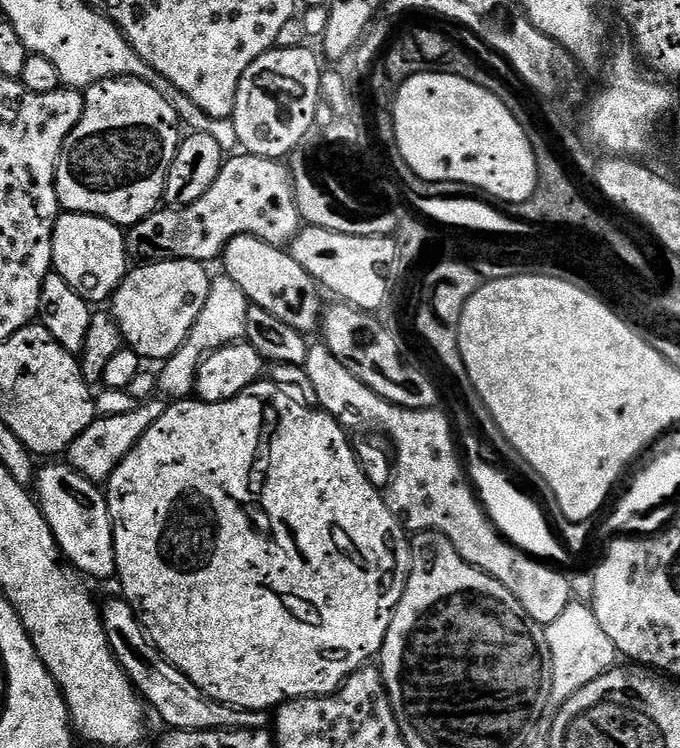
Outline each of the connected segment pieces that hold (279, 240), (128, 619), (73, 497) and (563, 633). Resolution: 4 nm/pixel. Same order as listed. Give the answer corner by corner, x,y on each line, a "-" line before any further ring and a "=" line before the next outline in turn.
247,154
227,157
210,190
185,208
161,207
131,225
124,233
128,255
136,262
198,260
209,262
239,236
253,236
267,244
291,245
302,227
291,171
280,160
=
123,598
112,600
103,605
104,629
108,635
108,645
116,660
124,667
128,679
136,685
145,705
160,715
160,720
169,729
177,732
201,732
202,730
226,730
227,728
267,729
270,724
268,712
231,708
228,704
210,698
182,670
178,670
158,650
158,646
150,638
144,624
133,610
131,604
=
60,462
45,463
48,465
39,469
34,481
40,511
44,513
54,534
56,545
63,552
64,559
85,577
93,576
96,580
113,579
116,576
116,551
105,493
67,463
56,463
=
573,602
554,618
545,628
546,642
550,650
552,663
552,681
550,682
549,709
555,710
563,706
582,686
590,686
594,678
606,674
617,667
618,653
614,642
610,642
606,630
598,626
598,618
591,607
584,602

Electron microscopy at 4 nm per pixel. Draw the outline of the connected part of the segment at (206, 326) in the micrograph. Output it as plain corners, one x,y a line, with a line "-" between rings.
227,274
217,275
210,286
210,294
206,294
206,306
202,306
202,314
198,314
198,322
190,330
186,342
169,360
163,361
158,372
158,388
168,398
188,398
195,389
196,372
211,352
244,340
246,330
246,314
250,302
246,294
242,294
242,286
234,282

